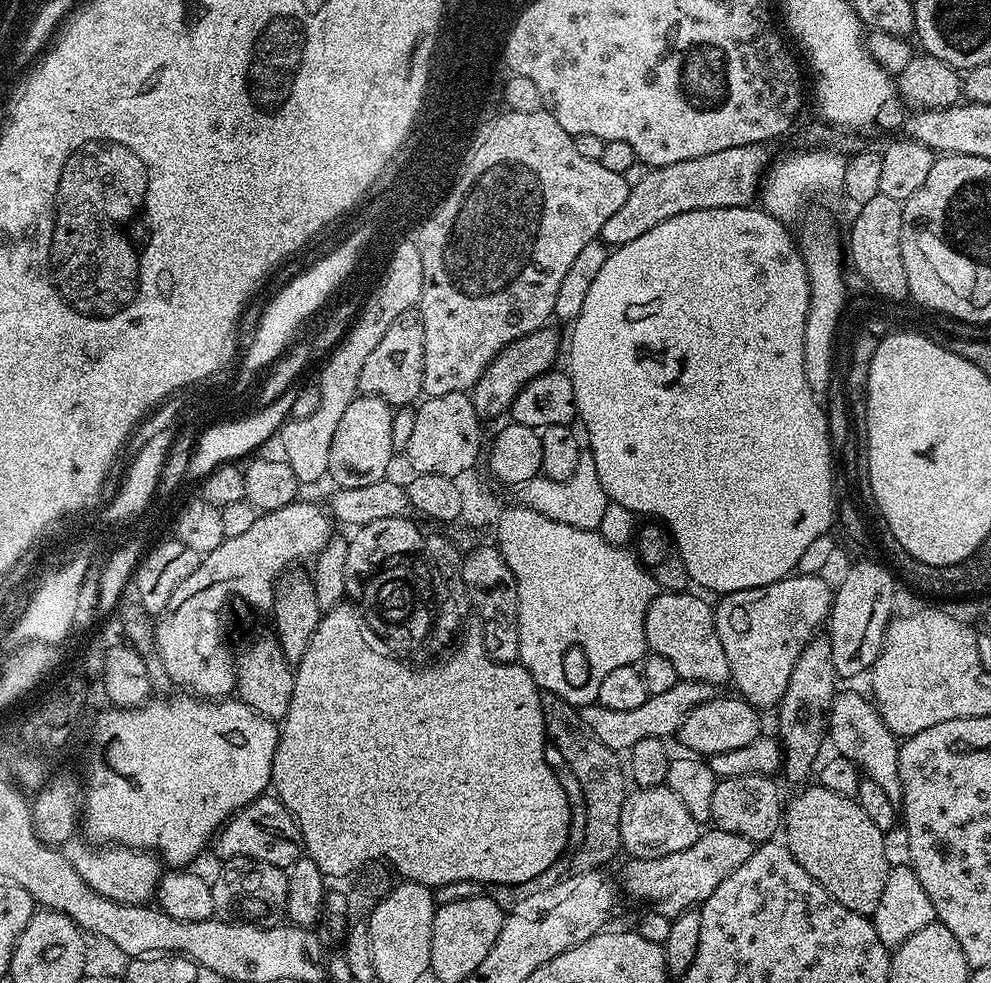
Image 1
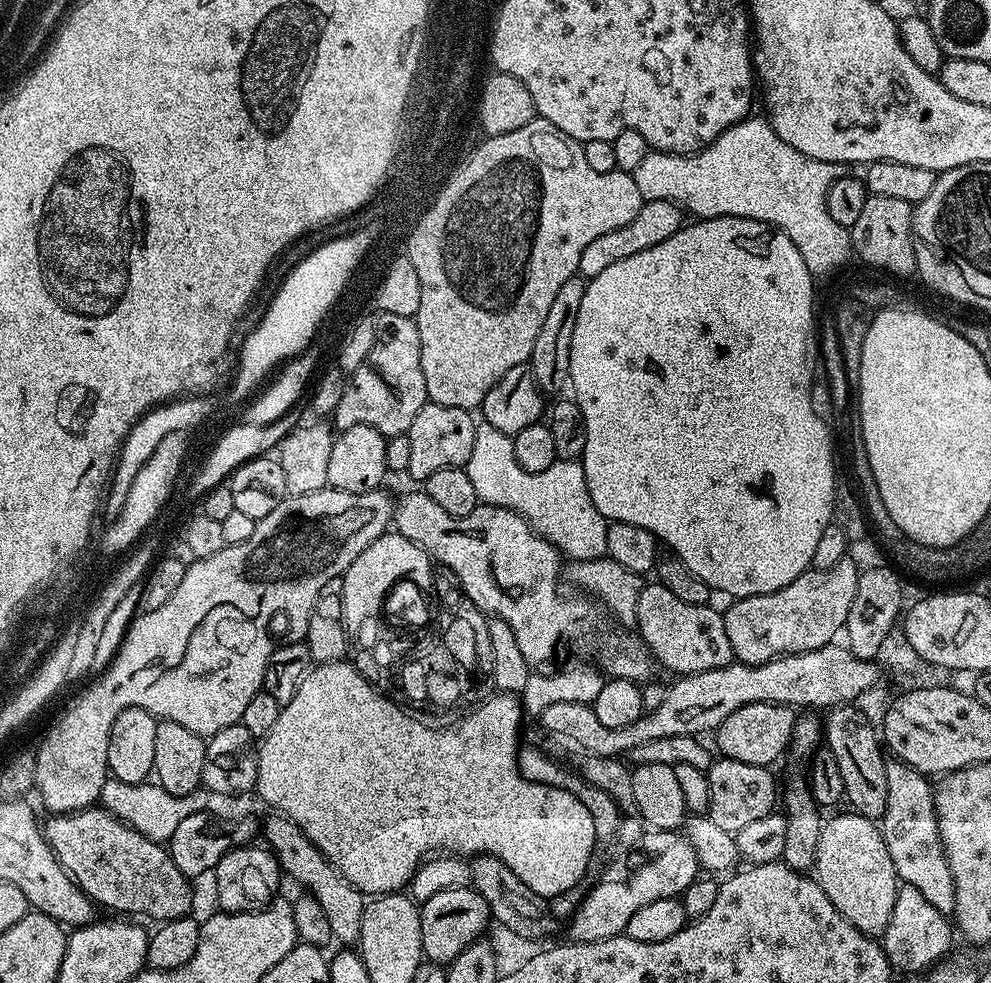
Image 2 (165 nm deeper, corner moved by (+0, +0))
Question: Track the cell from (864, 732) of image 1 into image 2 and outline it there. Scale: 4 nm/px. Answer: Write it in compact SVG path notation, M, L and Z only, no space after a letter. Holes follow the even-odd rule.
M892 758L886 763L886 778L888 789L882 831L886 850L890 850L890 862L894 862L897 881L914 886L914 890L919 890L926 897L926 902L939 912L955 913L954 882L938 830L936 798L929 777Z

